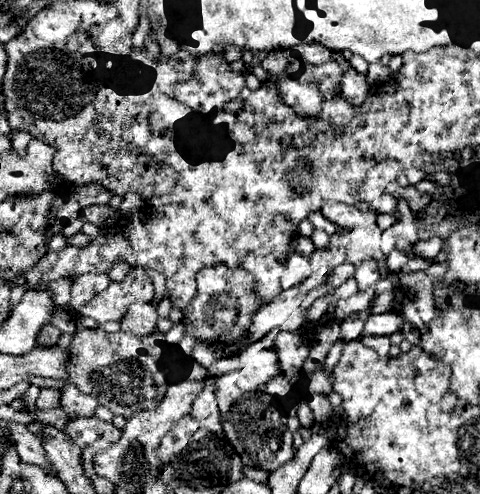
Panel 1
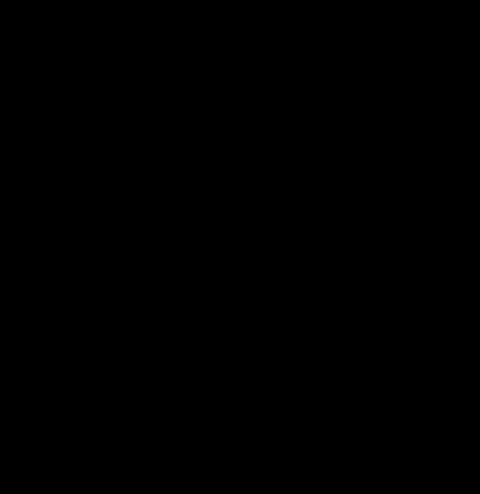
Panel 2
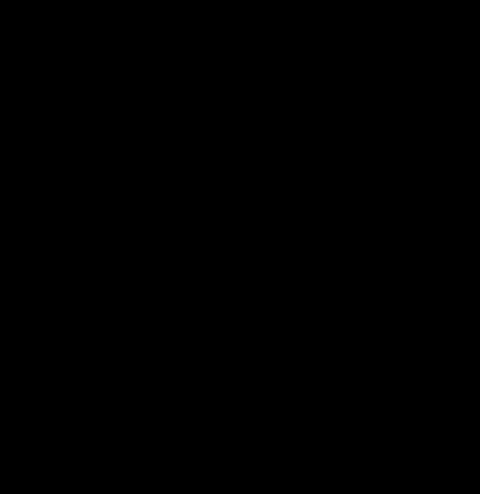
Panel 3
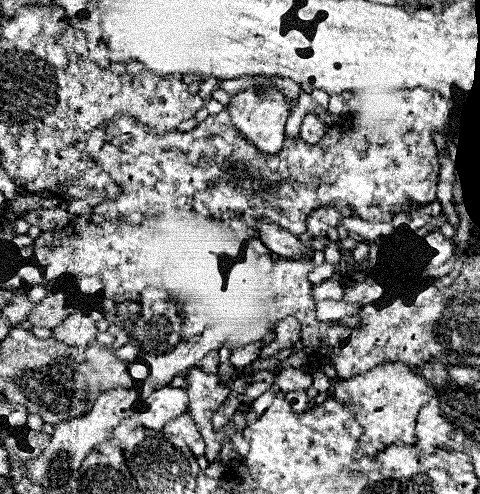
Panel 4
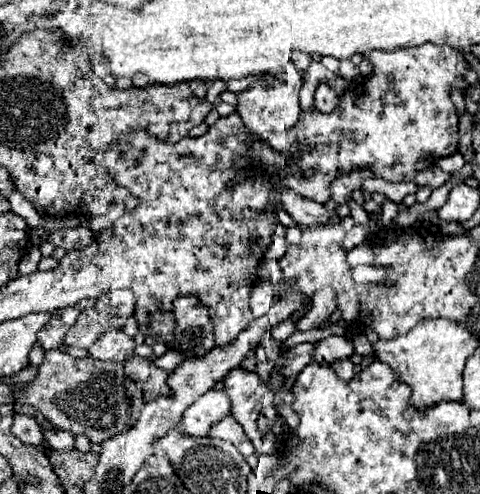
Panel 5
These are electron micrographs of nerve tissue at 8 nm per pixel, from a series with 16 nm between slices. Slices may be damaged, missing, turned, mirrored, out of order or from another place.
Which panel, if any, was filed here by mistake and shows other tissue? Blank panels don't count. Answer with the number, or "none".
none

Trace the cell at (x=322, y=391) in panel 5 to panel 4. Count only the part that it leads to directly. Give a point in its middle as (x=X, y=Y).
(x=306, y=480)

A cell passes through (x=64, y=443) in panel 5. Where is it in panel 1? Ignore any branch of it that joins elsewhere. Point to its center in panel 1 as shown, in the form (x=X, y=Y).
(x=78, y=406)

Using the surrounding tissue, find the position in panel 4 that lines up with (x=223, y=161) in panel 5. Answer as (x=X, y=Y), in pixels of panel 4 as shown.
(x=207, y=159)

